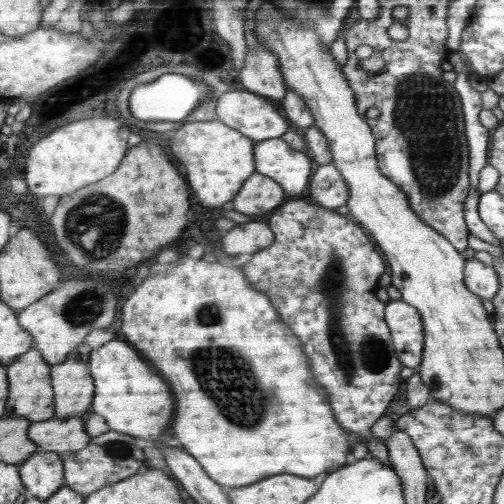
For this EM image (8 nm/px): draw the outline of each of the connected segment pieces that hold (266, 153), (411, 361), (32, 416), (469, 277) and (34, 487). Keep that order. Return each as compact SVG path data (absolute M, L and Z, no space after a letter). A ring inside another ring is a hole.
M281 138L260 141L254 148L255 173L278 182L285 196L296 196L308 186L312 162L308 153L292 149Z
M402 299L391 300L385 306L384 320L391 332L391 339L398 360L404 367L416 369L420 365L423 353L424 333L420 311Z
M34 346L10 363L7 378L11 381L11 395L7 401L6 417L24 416L31 422L40 422L55 416L55 398L52 398L53 384L50 384L50 375L50 364Z
M475 258L464 263L464 284L476 296L492 300L499 289L499 278L494 267L487 266Z
M37 450L19 465L20 476L29 496L46 500L66 484L60 454Z

